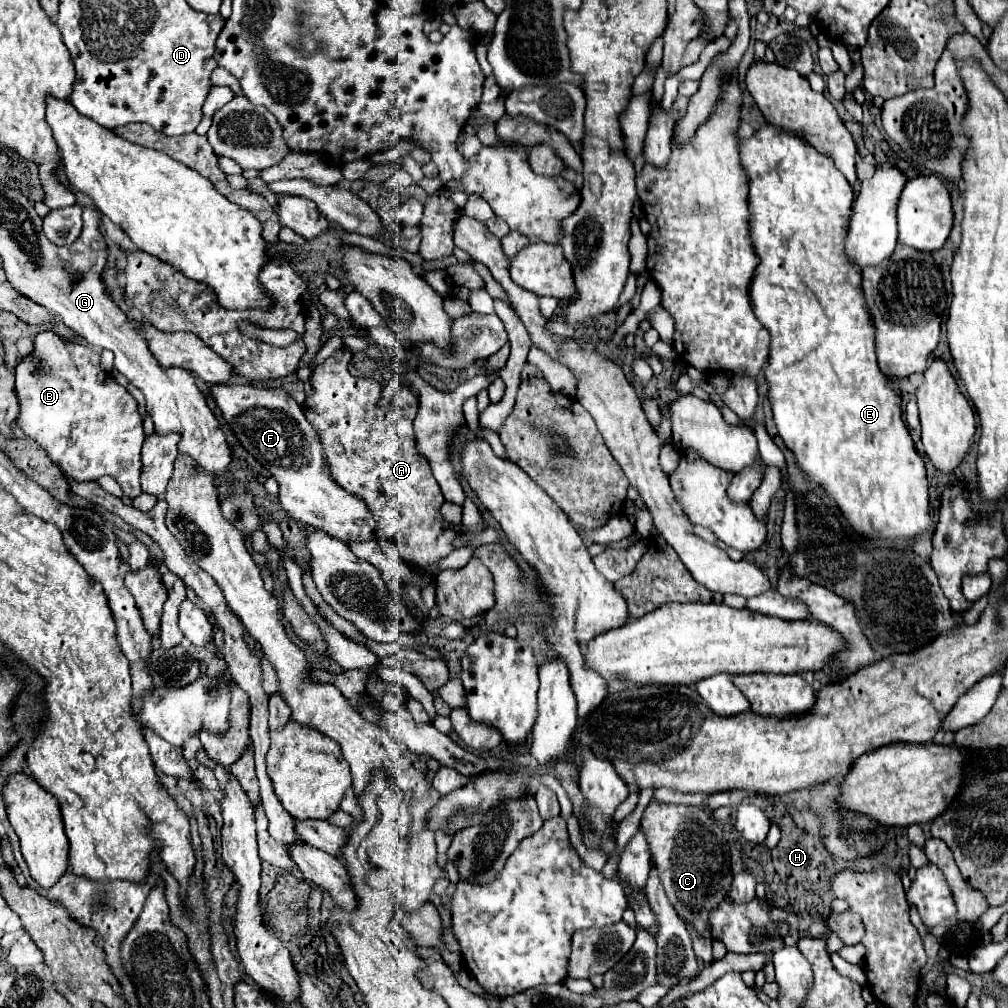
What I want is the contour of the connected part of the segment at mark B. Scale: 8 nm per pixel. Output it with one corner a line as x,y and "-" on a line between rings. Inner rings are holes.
52,330
38,332
34,336
34,350
22,358
16,366
16,396
20,412
16,416
16,426
48,454
48,458
64,472
66,478
76,482
96,480
104,474
112,476
124,490
128,498
142,494
140,490
140,448
146,440
142,432
142,416
138,412
136,400
122,388
112,376
104,376
100,368
100,354
90,346
78,344
74,340
60,338

